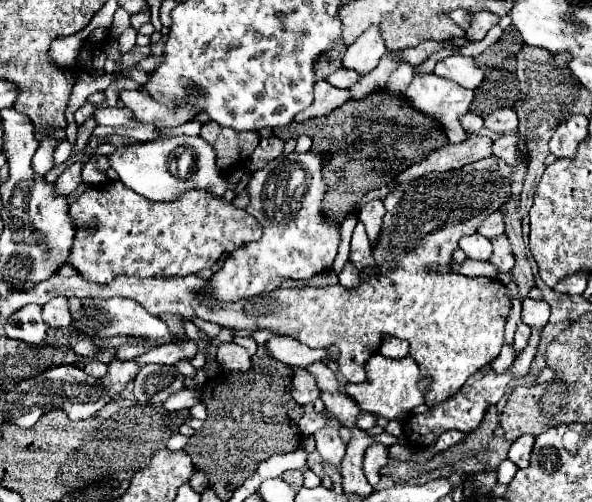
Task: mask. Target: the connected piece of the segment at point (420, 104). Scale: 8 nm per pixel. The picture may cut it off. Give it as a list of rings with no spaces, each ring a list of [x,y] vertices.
[[[429,73],[429,75],[415,75],[405,95],[417,111],[421,111],[427,117],[433,117],[435,121],[439,121],[445,127],[447,137],[451,137],[451,143],[463,143],[467,139],[465,131],[459,123],[459,115],[469,111],[469,105],[473,101],[473,91],[469,91],[469,89],[465,89],[453,81],[441,79],[435,73]]]

